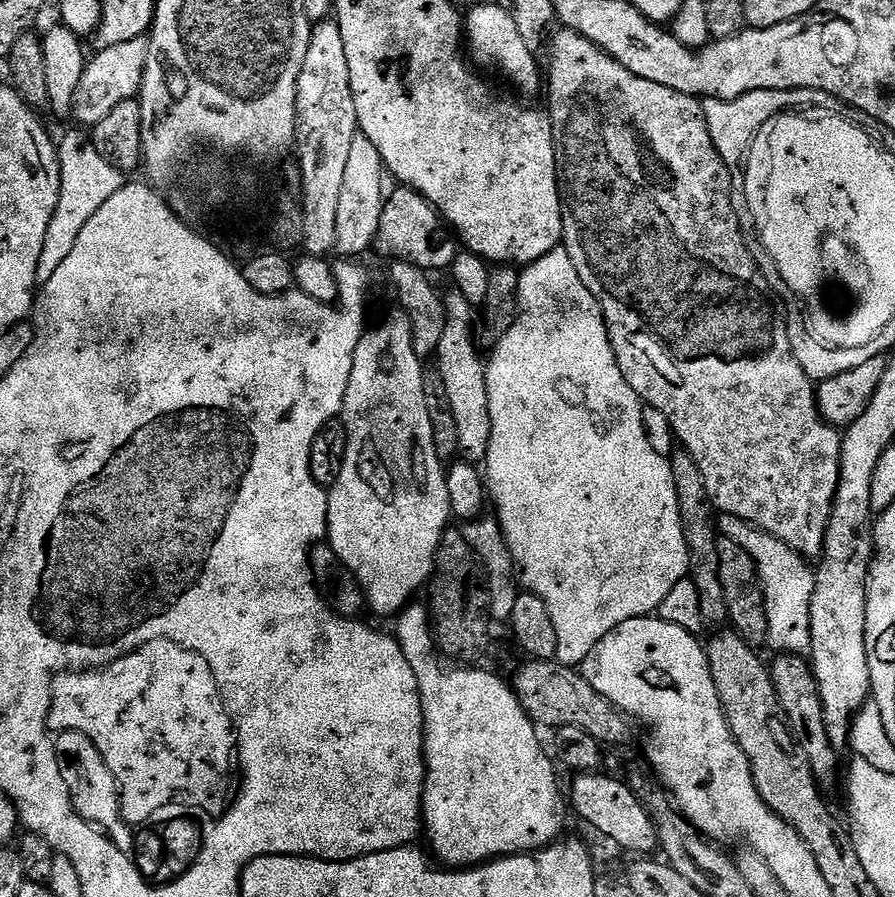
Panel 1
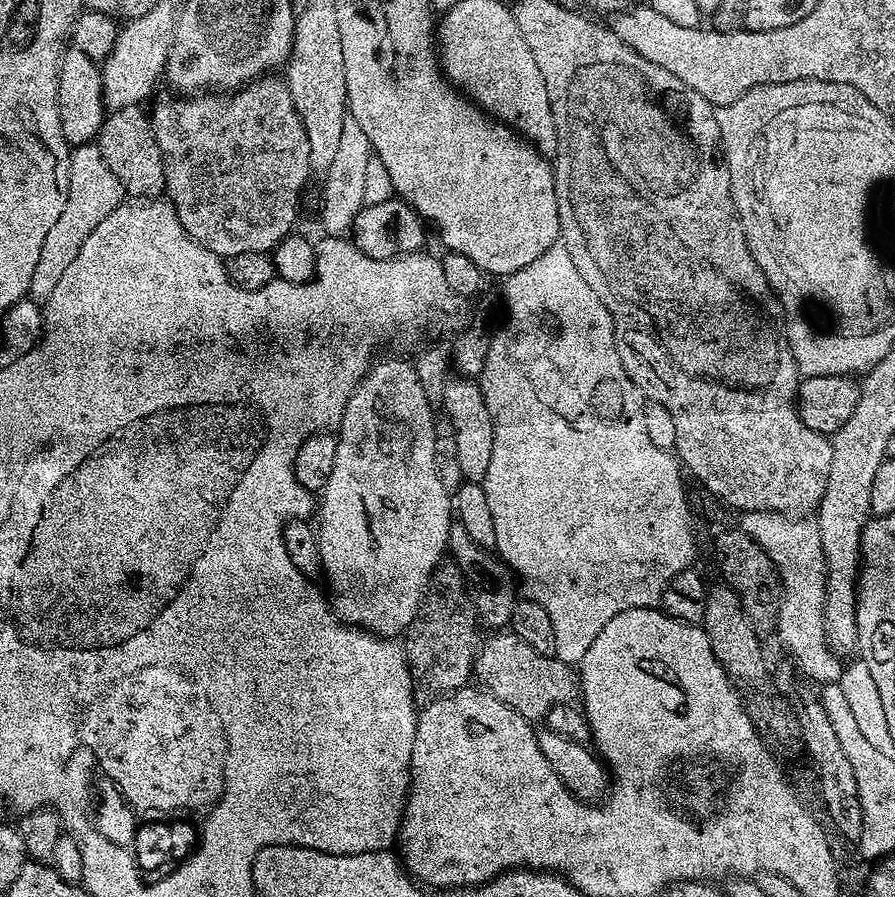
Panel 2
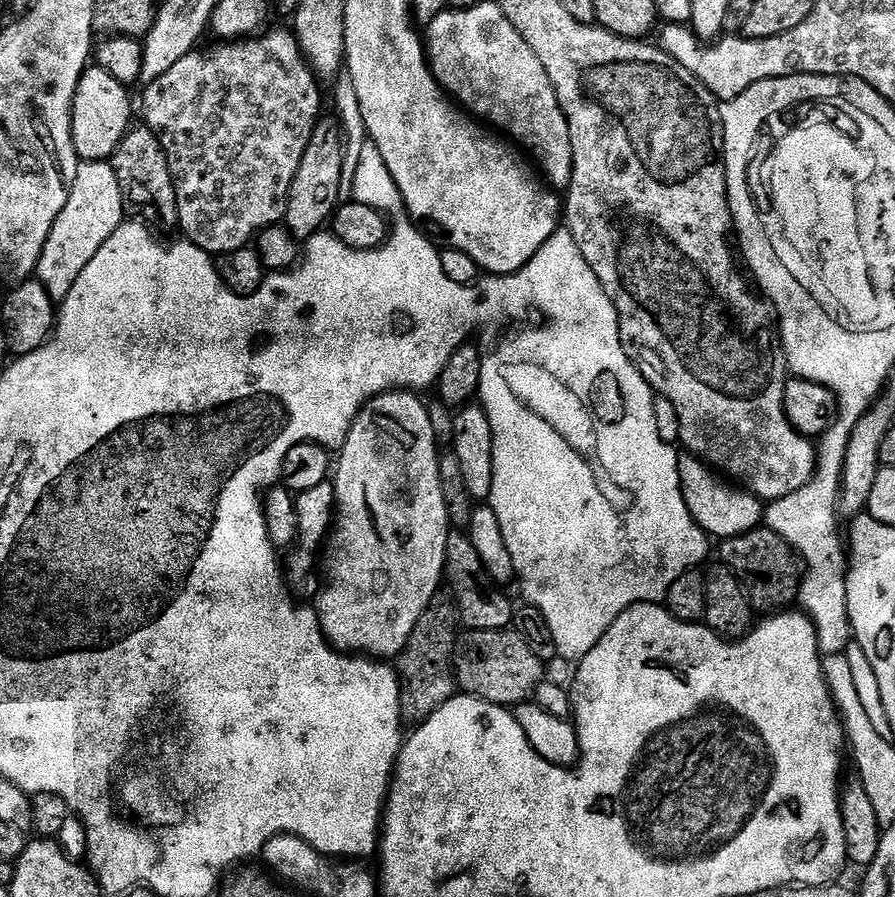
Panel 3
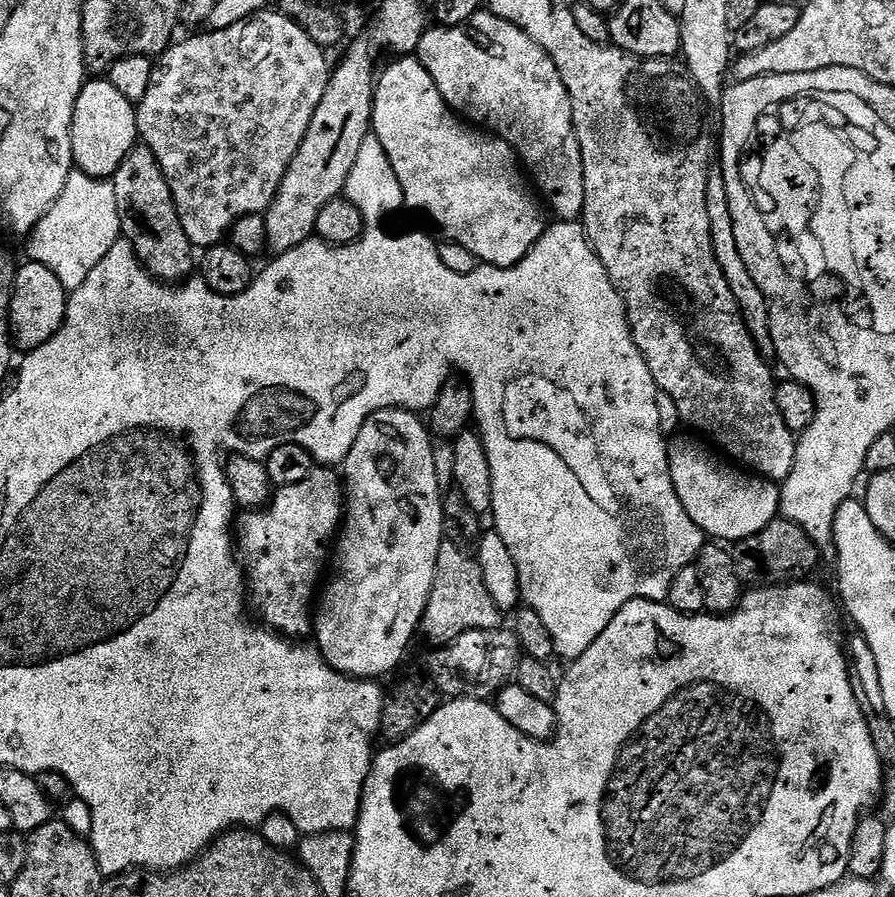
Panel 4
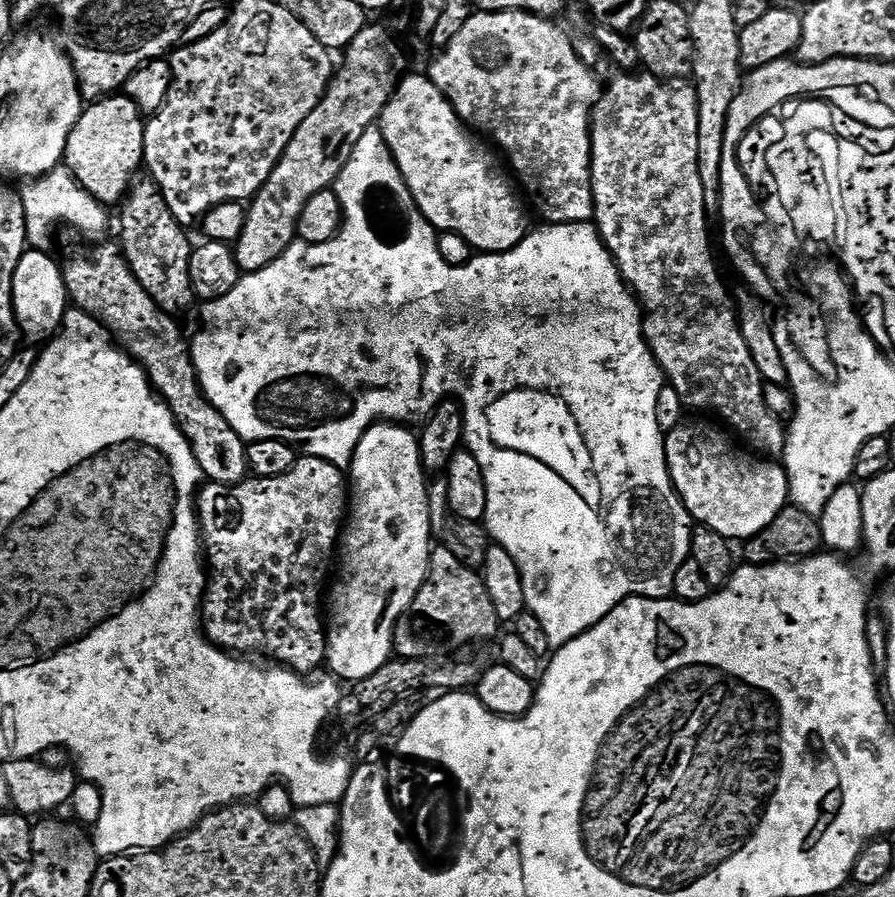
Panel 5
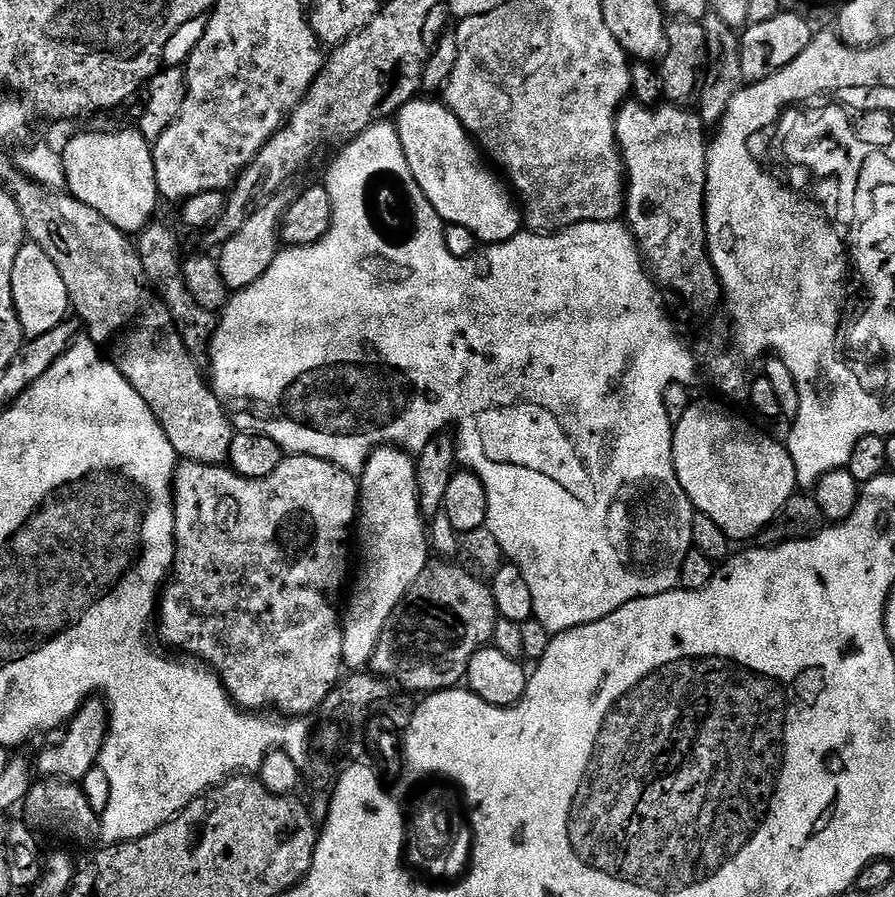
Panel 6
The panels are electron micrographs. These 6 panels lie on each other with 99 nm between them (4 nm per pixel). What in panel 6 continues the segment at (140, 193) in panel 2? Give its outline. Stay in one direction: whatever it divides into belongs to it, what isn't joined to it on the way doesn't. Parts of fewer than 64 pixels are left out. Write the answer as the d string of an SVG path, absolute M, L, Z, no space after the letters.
M153 222L139 233L135 241L136 253L140 255L140 261L144 267L144 278L148 281L153 292L164 301L172 324L178 331L186 350L198 361L209 359L212 346L212 333L216 331L217 317L208 312L198 302L194 302L194 296L186 286L184 277L184 260L180 256L180 240L164 224Z

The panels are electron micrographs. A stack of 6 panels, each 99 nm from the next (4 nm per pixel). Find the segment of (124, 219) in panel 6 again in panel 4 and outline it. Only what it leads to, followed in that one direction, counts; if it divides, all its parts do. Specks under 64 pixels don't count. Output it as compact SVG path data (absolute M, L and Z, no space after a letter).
M106 78L89 79L80 92L72 119L72 162L79 171L94 179L115 176L118 166L134 150L140 140L136 121L136 104Z

